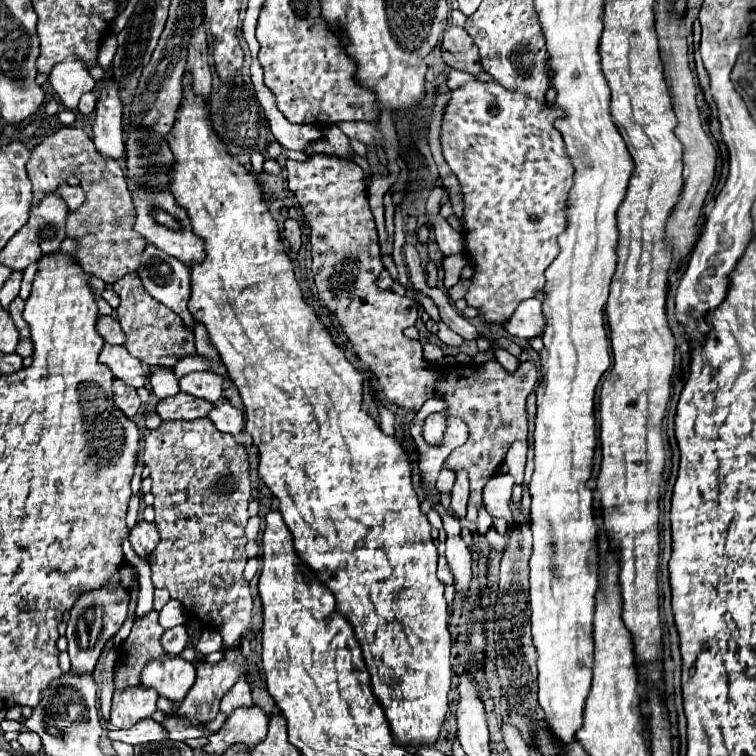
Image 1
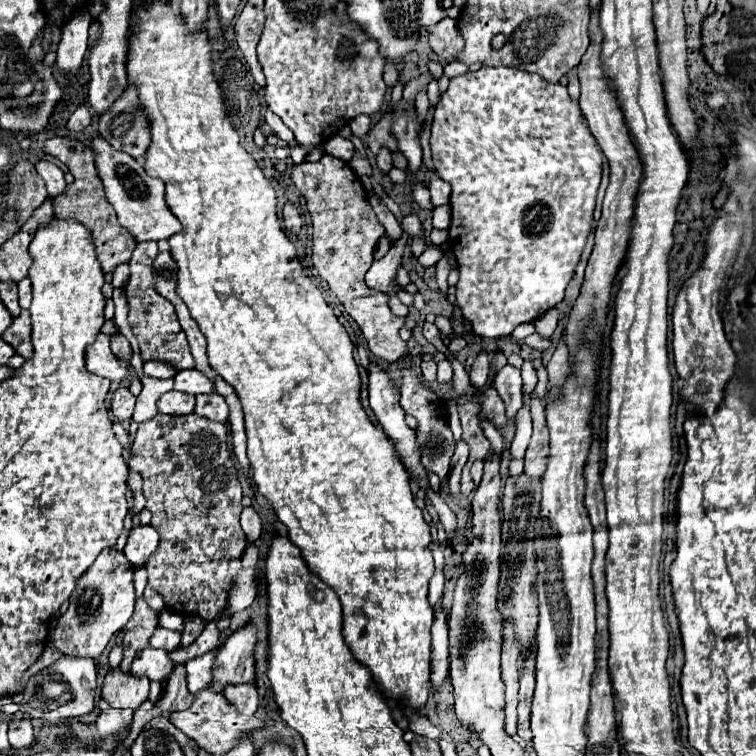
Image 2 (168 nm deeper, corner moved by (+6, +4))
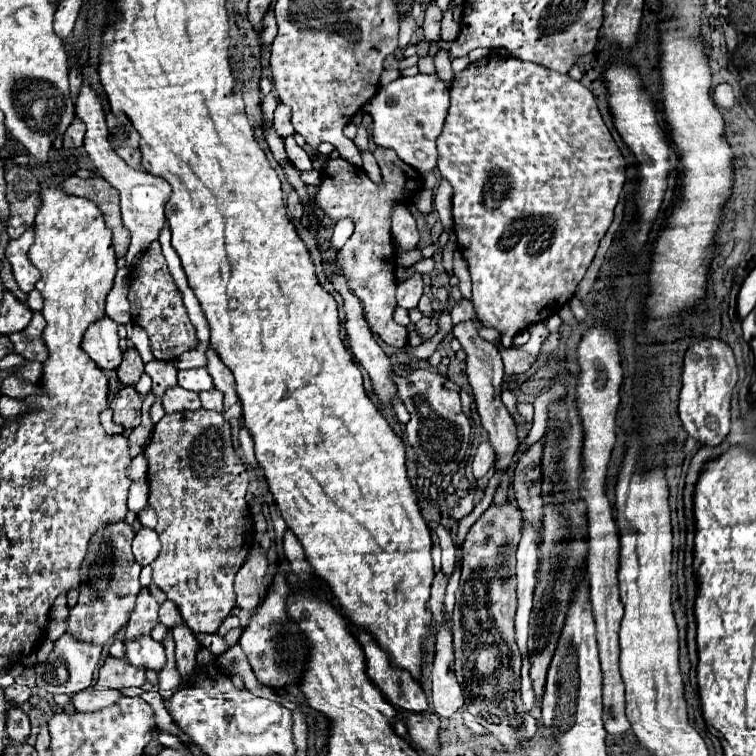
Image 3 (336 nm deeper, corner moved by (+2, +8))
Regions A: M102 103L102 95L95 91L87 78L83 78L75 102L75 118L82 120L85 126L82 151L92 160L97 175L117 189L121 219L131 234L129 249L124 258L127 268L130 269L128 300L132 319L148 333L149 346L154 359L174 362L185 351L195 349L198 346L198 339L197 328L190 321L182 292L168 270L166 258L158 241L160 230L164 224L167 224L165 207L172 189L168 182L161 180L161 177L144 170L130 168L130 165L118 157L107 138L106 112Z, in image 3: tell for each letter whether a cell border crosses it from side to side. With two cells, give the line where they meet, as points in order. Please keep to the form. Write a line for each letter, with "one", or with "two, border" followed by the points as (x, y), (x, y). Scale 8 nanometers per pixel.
A: two, border (157, 240), (141, 254), (137, 262), (130, 269)

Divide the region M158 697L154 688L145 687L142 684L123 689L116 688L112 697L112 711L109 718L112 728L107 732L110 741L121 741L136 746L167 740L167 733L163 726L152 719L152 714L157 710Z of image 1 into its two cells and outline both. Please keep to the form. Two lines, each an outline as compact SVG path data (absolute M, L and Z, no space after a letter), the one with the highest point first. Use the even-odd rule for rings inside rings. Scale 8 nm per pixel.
M142 684L116 688L112 697L109 723L112 728L129 729L140 720L152 718L152 714L157 710L158 697L154 688Z
M152 718L140 720L129 729L111 728L107 735L112 742L121 741L132 746L167 740L163 726Z

